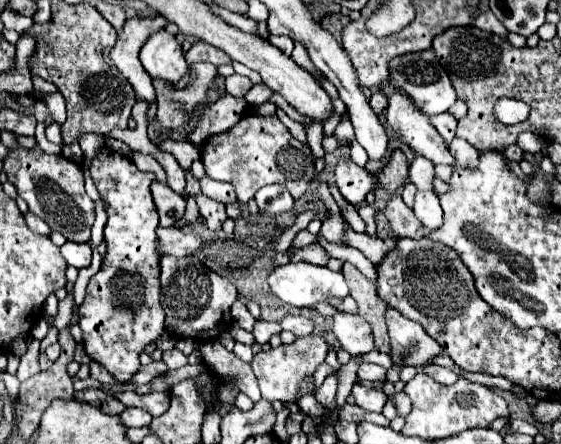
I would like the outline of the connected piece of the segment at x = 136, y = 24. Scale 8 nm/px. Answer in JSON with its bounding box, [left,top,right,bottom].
[109,16,167,104]

